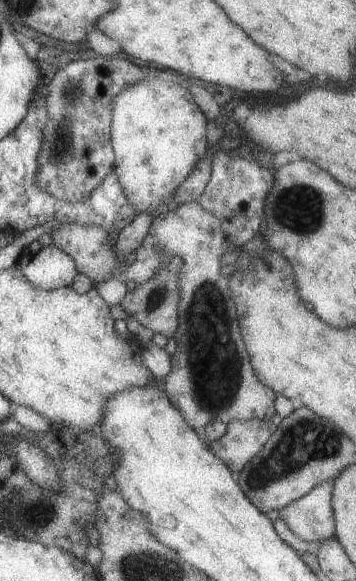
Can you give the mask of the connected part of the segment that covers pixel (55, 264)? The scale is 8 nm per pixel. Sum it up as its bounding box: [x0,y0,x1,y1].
[17,240,77,291]

